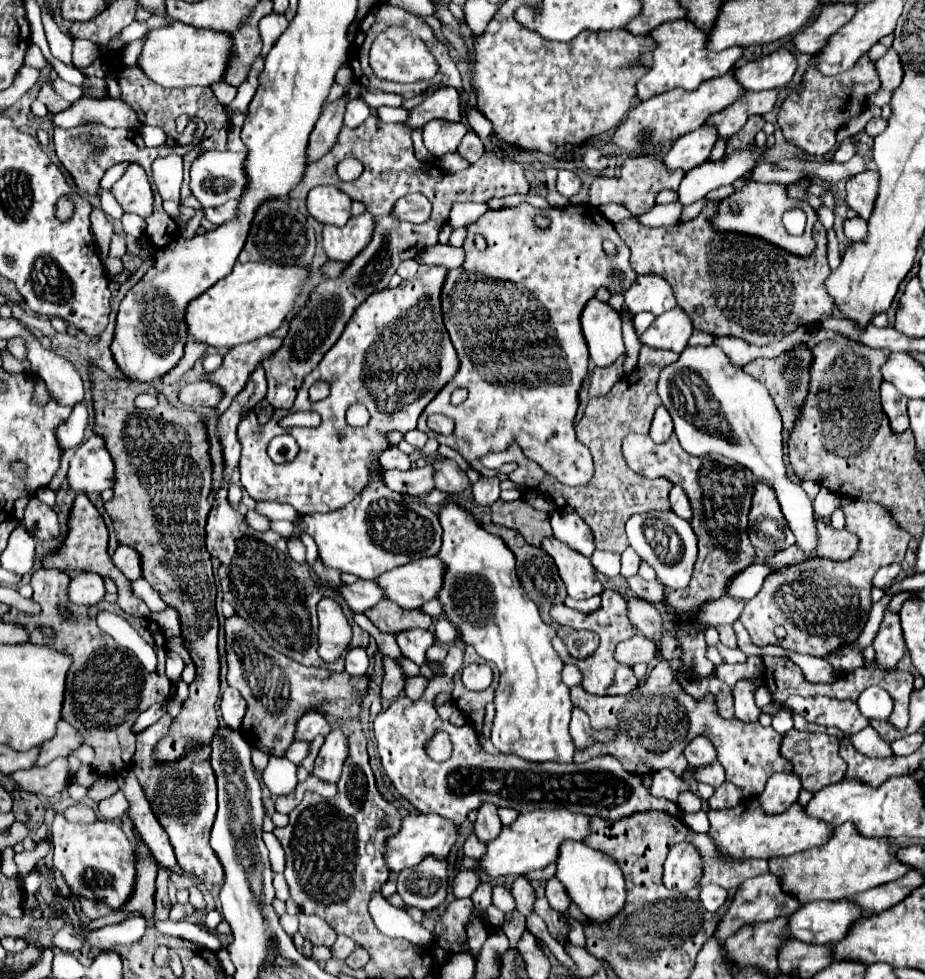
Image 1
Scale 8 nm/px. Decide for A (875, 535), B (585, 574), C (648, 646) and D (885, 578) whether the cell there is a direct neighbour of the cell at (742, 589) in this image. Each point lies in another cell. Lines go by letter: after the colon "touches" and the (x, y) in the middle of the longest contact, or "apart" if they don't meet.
A: touches (761, 586)
B: apart
C: apart
D: apart

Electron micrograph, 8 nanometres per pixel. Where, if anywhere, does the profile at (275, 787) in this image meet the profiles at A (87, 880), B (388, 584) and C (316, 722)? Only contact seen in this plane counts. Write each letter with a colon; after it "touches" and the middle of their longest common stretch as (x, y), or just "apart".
A: apart
B: apart
C: apart

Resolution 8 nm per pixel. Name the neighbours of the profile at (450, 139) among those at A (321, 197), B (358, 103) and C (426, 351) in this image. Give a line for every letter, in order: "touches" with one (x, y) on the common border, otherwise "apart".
A: apart
B: apart
C: apart

